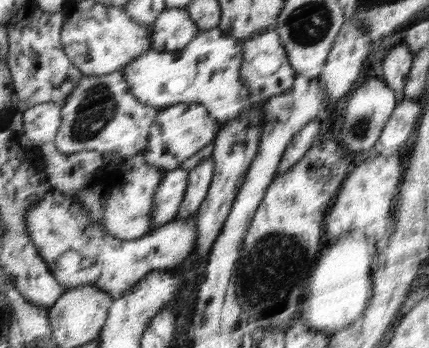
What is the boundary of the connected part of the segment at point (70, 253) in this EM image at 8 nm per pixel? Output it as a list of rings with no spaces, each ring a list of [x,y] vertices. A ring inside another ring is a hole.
[[[55,189],[55,192],[47,194],[39,203],[31,207],[26,216],[27,231],[42,257],[47,259],[50,272],[55,280],[66,289],[73,289],[87,285],[94,285],[109,293],[113,300],[122,298],[131,288],[135,288],[146,278],[147,273],[155,270],[173,270],[190,253],[195,250],[198,238],[198,224],[196,215],[189,219],[179,219],[178,216],[171,219],[165,226],[150,230],[143,236],[133,240],[119,240],[103,231],[101,226],[96,226],[93,217],[88,216],[84,206],[69,195],[64,195]]]

